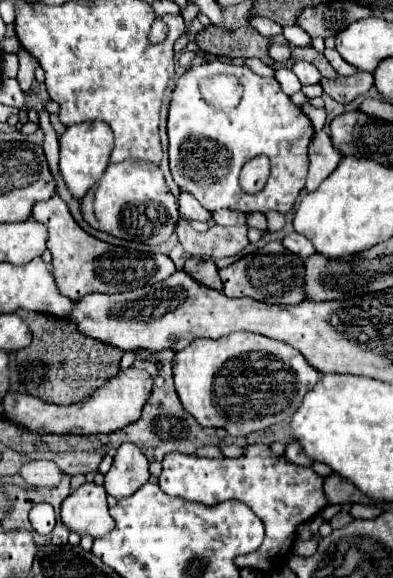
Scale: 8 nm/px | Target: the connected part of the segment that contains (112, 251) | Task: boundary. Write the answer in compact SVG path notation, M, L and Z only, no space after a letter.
M53 193L53 197L47 199L47 201L41 201L41 203L37 201L33 205L31 217L35 221L43 223L49 231L47 249L53 255L53 263L51 263L53 275L55 275L55 281L57 281L61 293L65 297L69 297L71 301L79 301L89 293L113 295L113 293L131 291L135 287L143 287L143 285L163 281L177 271L173 261L163 253L129 251L129 249L123 249L123 247L103 243L97 237L89 235L87 231L83 231L75 223L75 219L69 213L67 203L59 197L59 193Z

